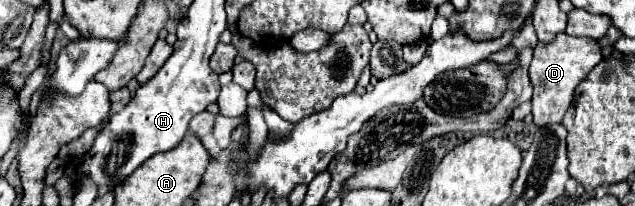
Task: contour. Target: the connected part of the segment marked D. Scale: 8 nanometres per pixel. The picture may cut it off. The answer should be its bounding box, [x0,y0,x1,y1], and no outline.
[529,34,603,128]

